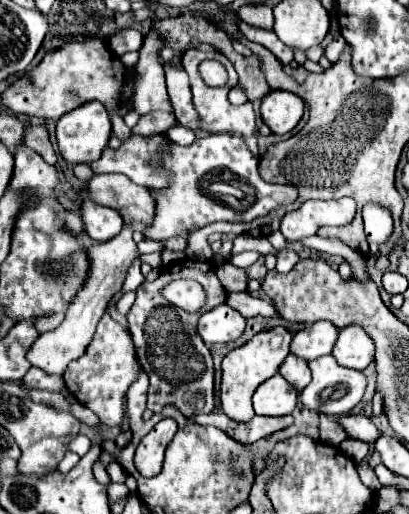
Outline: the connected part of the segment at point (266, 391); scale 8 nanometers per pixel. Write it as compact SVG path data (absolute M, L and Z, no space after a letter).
M275 374L273 378L259 384L253 394L253 408L259 416L287 416L295 410L297 404L297 390L281 376Z

